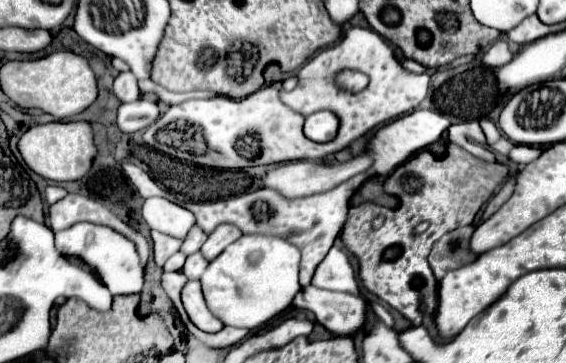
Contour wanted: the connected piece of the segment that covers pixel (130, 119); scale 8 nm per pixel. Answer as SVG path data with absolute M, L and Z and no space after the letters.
M132 101L132 103L122 103L120 109L117 110L116 123L120 131L124 133L134 133L134 131L142 131L142 127L136 125L150 125L156 121L156 117L160 115L160 107L154 101Z

